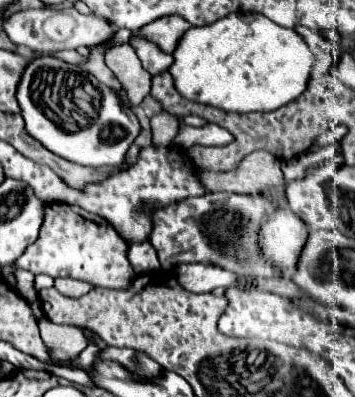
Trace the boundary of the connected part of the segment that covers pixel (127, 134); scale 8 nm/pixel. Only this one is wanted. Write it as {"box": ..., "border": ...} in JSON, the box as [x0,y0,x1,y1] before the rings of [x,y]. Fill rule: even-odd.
{"box":[17,55,141,167],"border":[[[43,55],[37,57],[29,63],[29,67],[25,69],[19,89],[17,89],[17,99],[19,105],[23,109],[23,119],[25,119],[25,129],[27,133],[37,139],[43,147],[47,147],[51,153],[65,157],[67,161],[73,161],[77,165],[87,165],[87,167],[101,167],[101,165],[121,165],[125,159],[127,149],[131,147],[131,143],[135,141],[135,137],[141,131],[141,125],[135,117],[135,113],[123,105],[119,93],[115,93],[113,89],[109,89],[107,85],[101,85],[93,75],[83,73],[83,79],[95,89],[95,99],[91,101],[97,115],[95,119],[85,127],[79,129],[75,133],[63,131],[59,125],[59,99],[53,99],[53,87],[55,85],[63,85],[63,61],[51,57],[51,55]]]}

